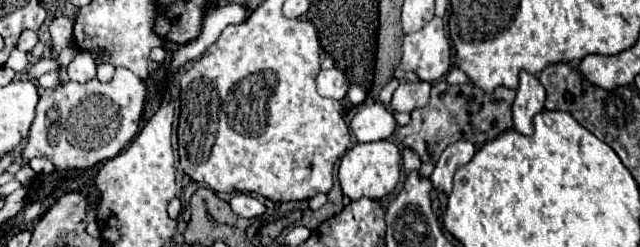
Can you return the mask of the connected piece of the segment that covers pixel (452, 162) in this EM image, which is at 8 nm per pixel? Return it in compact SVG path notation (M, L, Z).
M456 141L452 145L448 145L444 149L444 153L440 155L436 167L434 167L434 173L430 175L430 181L432 185L438 189L438 191L446 191L450 193L452 189L452 177L456 173L458 167L466 165L476 153L476 147L474 143L470 141Z

